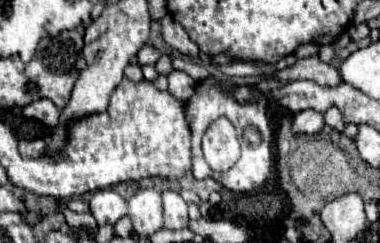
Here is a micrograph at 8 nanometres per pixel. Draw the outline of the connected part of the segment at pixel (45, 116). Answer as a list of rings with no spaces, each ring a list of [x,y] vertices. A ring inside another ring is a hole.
[[[41,98],[41,100],[37,100],[37,102],[29,104],[29,106],[25,106],[25,108],[23,108],[23,114],[25,114],[27,118],[35,118],[35,120],[47,124],[49,128],[55,128],[55,126],[59,124],[59,114],[61,114],[61,110],[59,110],[51,100]]]

